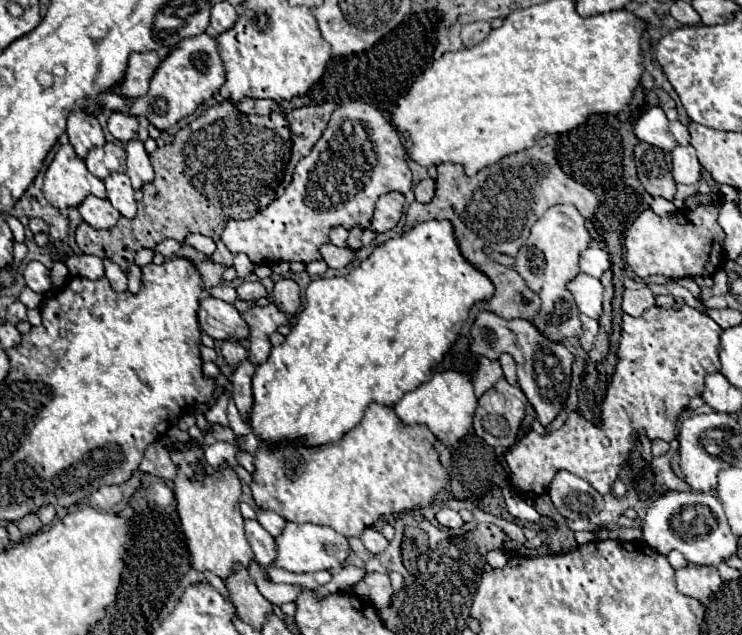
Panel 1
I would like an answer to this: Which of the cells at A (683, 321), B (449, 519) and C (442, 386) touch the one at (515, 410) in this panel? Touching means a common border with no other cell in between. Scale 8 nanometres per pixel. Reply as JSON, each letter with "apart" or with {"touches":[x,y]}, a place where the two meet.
{"A":{"touches":[513,444]},"B":"apart","C":{"touches":[474,414]}}

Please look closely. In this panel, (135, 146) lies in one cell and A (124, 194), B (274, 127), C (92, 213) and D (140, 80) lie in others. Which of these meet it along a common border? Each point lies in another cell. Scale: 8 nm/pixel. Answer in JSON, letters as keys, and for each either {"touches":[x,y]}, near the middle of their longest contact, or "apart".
{"A":{"touches":[130,181]},"B":{"touches":[153,171]},"C":"apart","D":"apart"}

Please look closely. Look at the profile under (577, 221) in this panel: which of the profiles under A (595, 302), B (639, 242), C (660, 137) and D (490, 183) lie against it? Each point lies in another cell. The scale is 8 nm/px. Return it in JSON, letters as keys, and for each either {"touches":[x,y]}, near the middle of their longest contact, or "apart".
{"A":{"touches":[572,294]},"B":"apart","C":"apart","D":{"touches":[519,249]}}

